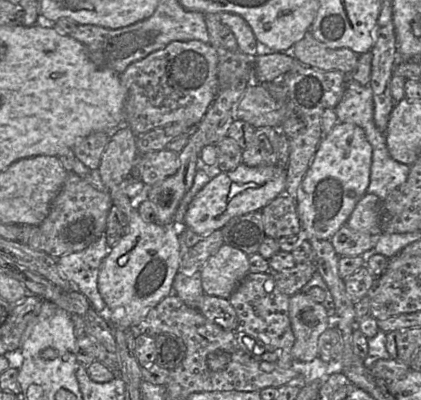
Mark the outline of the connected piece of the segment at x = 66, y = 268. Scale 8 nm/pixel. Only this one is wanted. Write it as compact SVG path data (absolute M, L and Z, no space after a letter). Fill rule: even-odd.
M103 234L84 250L62 255L56 260L59 273L78 286L79 292L85 295L97 312L106 307L98 291L98 275L99 267L110 249Z

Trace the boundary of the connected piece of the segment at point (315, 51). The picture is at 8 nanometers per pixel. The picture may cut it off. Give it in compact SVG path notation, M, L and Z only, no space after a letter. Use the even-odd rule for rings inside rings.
M311 31L291 48L293 56L305 66L325 71L341 71L349 75L359 55L349 48L331 49L315 39Z

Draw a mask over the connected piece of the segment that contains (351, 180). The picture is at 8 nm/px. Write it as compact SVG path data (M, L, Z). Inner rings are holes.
M338 122L324 136L297 191L297 214L306 239L330 240L346 224L357 202L367 193L372 146L356 124Z

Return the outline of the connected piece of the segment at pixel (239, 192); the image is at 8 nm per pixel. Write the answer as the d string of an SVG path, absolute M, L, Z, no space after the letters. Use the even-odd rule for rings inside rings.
M244 163L228 172L221 172L207 183L190 202L184 216L184 225L199 235L221 229L231 219L262 210L277 196L285 192L287 167L267 165L249 167Z

